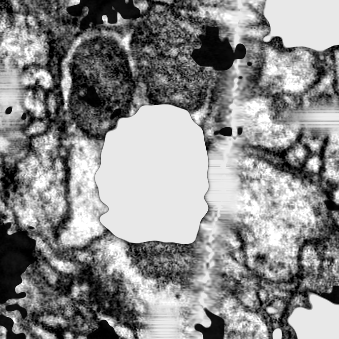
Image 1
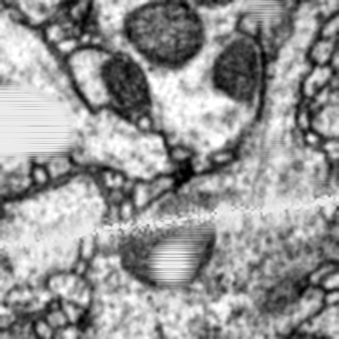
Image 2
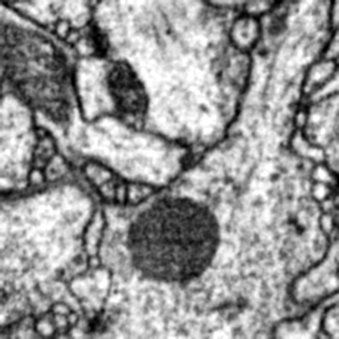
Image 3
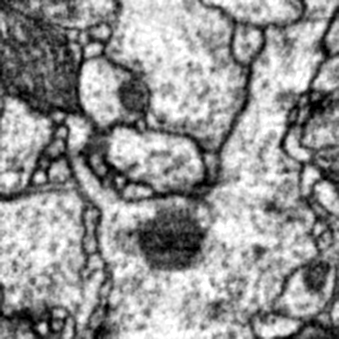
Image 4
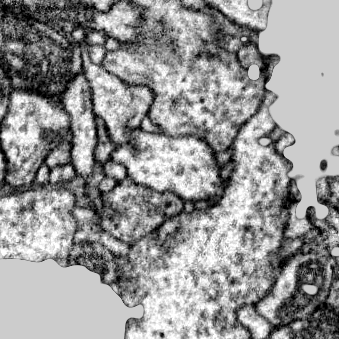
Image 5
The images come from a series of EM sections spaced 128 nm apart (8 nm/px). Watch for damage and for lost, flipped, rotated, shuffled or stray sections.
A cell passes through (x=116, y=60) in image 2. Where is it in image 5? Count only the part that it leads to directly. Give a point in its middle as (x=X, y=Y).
(x=122, y=107)

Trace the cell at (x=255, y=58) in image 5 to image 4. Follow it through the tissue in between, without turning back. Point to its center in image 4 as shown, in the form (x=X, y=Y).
(x=247, y=41)

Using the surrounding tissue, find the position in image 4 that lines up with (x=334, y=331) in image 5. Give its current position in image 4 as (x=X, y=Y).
(x=334, y=331)

